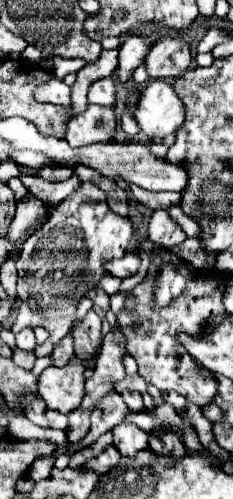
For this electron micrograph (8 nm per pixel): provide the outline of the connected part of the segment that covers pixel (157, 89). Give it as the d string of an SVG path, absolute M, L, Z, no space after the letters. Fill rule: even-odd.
M150 80L140 92L134 120L138 122L138 128L144 136L164 138L182 126L184 106L168 82Z

